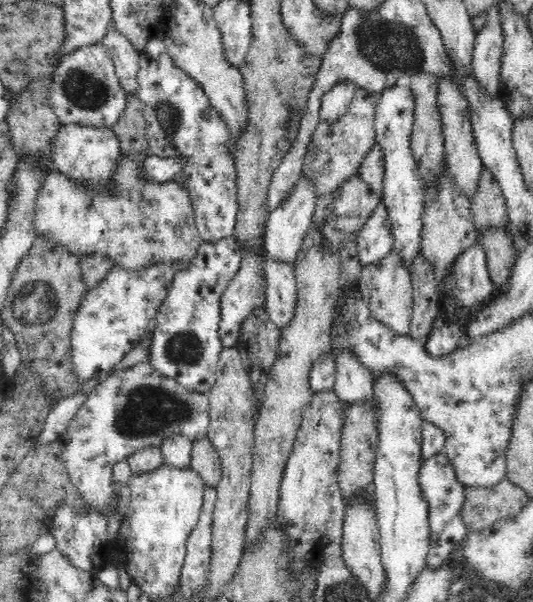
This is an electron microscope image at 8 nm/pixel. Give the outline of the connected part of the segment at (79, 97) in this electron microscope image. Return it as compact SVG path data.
M98 42L90 44L90 46L82 46L82 48L74 50L74 52L64 55L64 57L60 58L59 66L53 72L49 92L49 101L56 116L64 124L72 123L93 127L113 127L126 108L127 92L120 84L118 75L115 73L115 65L110 59L107 46Z

